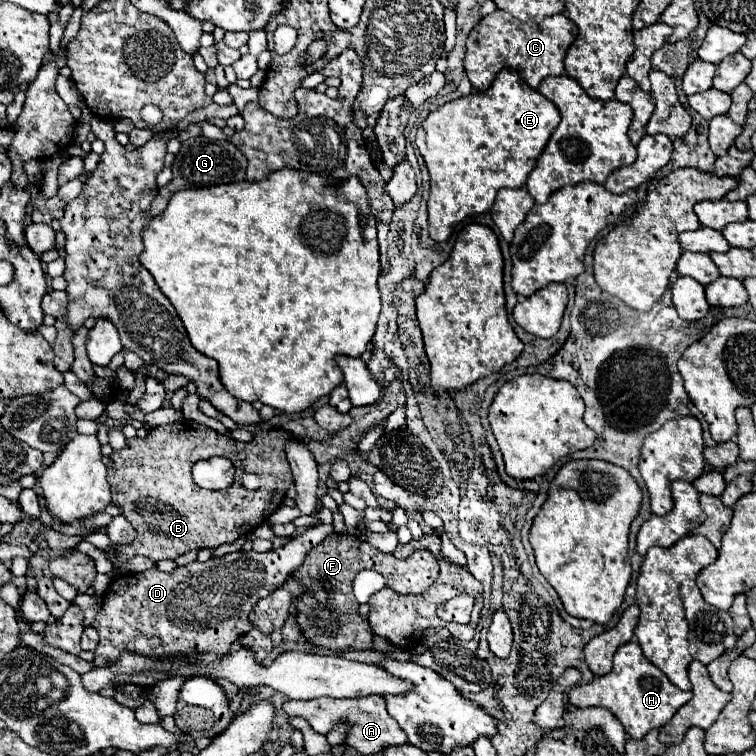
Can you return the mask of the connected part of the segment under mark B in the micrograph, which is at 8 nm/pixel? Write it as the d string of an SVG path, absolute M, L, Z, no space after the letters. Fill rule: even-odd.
M194 420L156 426L146 438L126 440L122 450L114 450L110 454L112 464L108 466L108 484L112 488L112 504L122 510L138 536L132 544L116 546L118 554L110 558L116 566L138 554L154 562L174 560L188 550L232 544L240 534L254 528L256 522L262 524L266 516L282 504L282 492L270 488L250 492L240 484L240 478L246 472L254 472L260 480L284 480L286 494L286 488L294 484L290 464L284 454L286 440L288 438L282 430L256 428L254 440L244 444ZM210 456L226 456L232 460L238 470L238 482L226 490L204 490L192 482L192 466Z

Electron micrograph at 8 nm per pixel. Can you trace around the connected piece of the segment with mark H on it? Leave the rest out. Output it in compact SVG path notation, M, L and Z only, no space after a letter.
M628 642L620 646L614 654L614 668L606 676L598 676L584 686L576 686L570 690L568 700L574 706L602 706L608 708L624 726L630 738L642 738L648 730L664 726L676 710L692 698L692 692L684 692L676 688L664 672L660 672L644 654L638 642Z

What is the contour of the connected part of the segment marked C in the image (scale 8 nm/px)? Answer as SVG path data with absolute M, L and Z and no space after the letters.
M496 10L484 16L478 22L478 26L472 28L472 32L468 34L464 70L478 92L488 90L502 68L516 70L528 86L538 88L538 84L546 76L560 76L564 72L564 56L576 36L576 24L564 14L554 14L550 18L544 18L540 24L532 26L530 22L516 20L508 12Z

